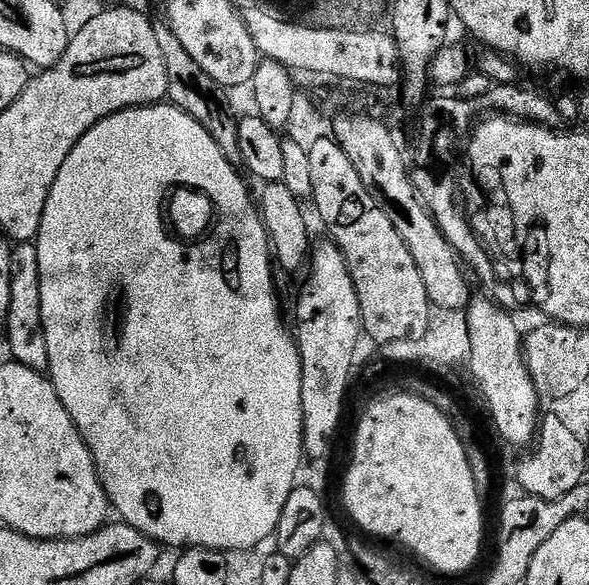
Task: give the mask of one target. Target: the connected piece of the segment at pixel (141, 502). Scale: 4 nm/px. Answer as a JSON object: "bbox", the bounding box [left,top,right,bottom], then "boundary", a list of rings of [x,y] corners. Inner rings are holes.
{"bbox":[35,104,305,552],"boundary":[[[154,104],[137,106],[134,110],[124,110],[107,116],[102,122],[95,124],[95,128],[88,130],[83,136],[83,140],[79,140],[79,144],[75,144],[71,156],[67,156],[67,160],[63,160],[63,168],[59,168],[59,176],[51,188],[51,196],[47,196],[47,208],[43,208],[43,224],[35,239],[39,252],[39,296],[43,308],[43,332],[47,336],[47,352],[49,353],[48,377],[53,383],[59,400],[63,400],[63,408],[67,408],[71,420],[79,428],[79,432],[95,460],[97,475],[101,478],[105,494],[109,498],[109,505],[115,511],[116,517],[120,521],[126,522],[131,528],[143,532],[143,536],[147,536],[152,542],[165,548],[181,546],[180,548],[200,548],[222,552],[253,550],[261,541],[276,533],[283,506],[287,503],[287,498],[291,496],[294,487],[298,485],[297,473],[301,470],[301,462],[303,463],[305,453],[305,437],[303,436],[305,417],[301,403],[301,353],[297,350],[297,343],[290,327],[288,330],[284,320],[281,319],[281,306],[277,303],[279,295],[273,286],[275,266],[271,261],[269,233],[265,230],[261,211],[254,195],[253,198],[249,195],[244,180],[237,173],[239,173],[238,167],[232,166],[227,160],[227,156],[223,156],[219,144],[215,144],[215,140],[211,140],[211,136],[207,136],[207,128],[203,128],[203,124],[191,120],[191,116],[187,116],[187,112],[183,112],[178,106]],[[116,294],[122,294],[125,299],[121,302],[121,323],[118,324],[117,331],[113,331],[113,322],[109,319],[109,301]]]}

